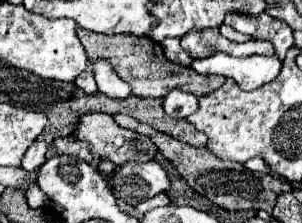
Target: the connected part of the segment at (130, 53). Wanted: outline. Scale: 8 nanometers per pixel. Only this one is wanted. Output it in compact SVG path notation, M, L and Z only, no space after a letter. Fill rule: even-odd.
M80 26L76 28L76 34L88 54L90 60L98 60L104 58L112 64L114 72L132 86L136 96L142 98L164 98L172 88L180 88L186 90L194 96L206 96L210 92L214 92L216 88L220 88L224 84L224 76L202 76L198 74L194 68L184 68L178 64L172 64L170 60L166 60L166 56L162 54L162 46L150 38L134 38L134 36L106 36L106 34L96 34L96 32L88 32L82 30Z

